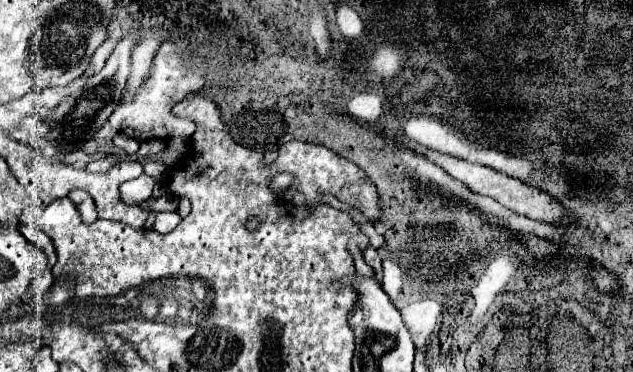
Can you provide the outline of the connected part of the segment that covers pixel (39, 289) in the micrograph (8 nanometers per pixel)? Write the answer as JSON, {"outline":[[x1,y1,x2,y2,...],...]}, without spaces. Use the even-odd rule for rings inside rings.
{"outline":[[47,270,39,280,35,280,33,282,33,286,31,286,31,294,33,296,45,296,45,294,49,294,49,290,55,286,55,276,53,276,53,272,51,270]]}

